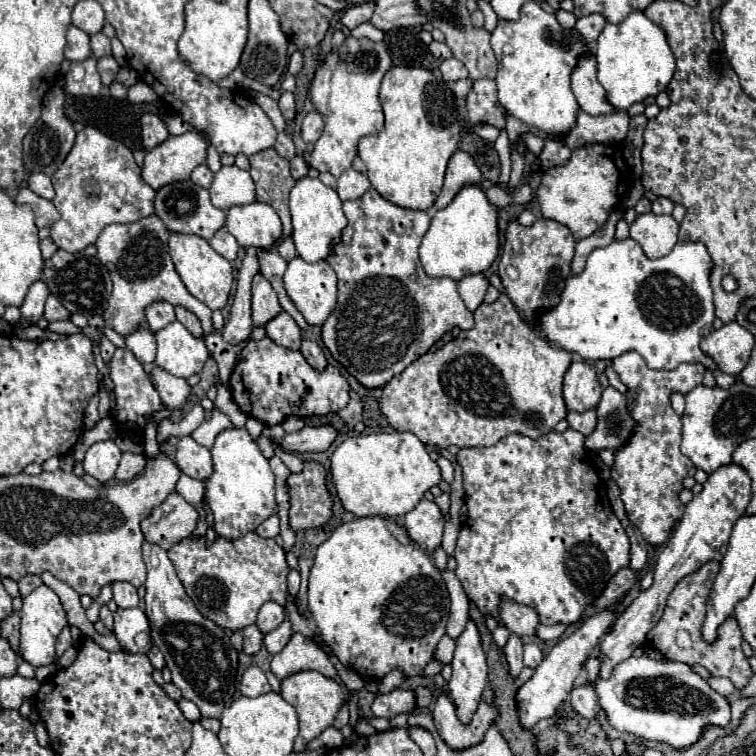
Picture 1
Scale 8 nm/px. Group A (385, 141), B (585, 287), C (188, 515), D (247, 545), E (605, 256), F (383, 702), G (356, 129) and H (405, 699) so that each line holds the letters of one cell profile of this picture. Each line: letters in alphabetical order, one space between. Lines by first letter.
A
B E
C
D
F H
G

